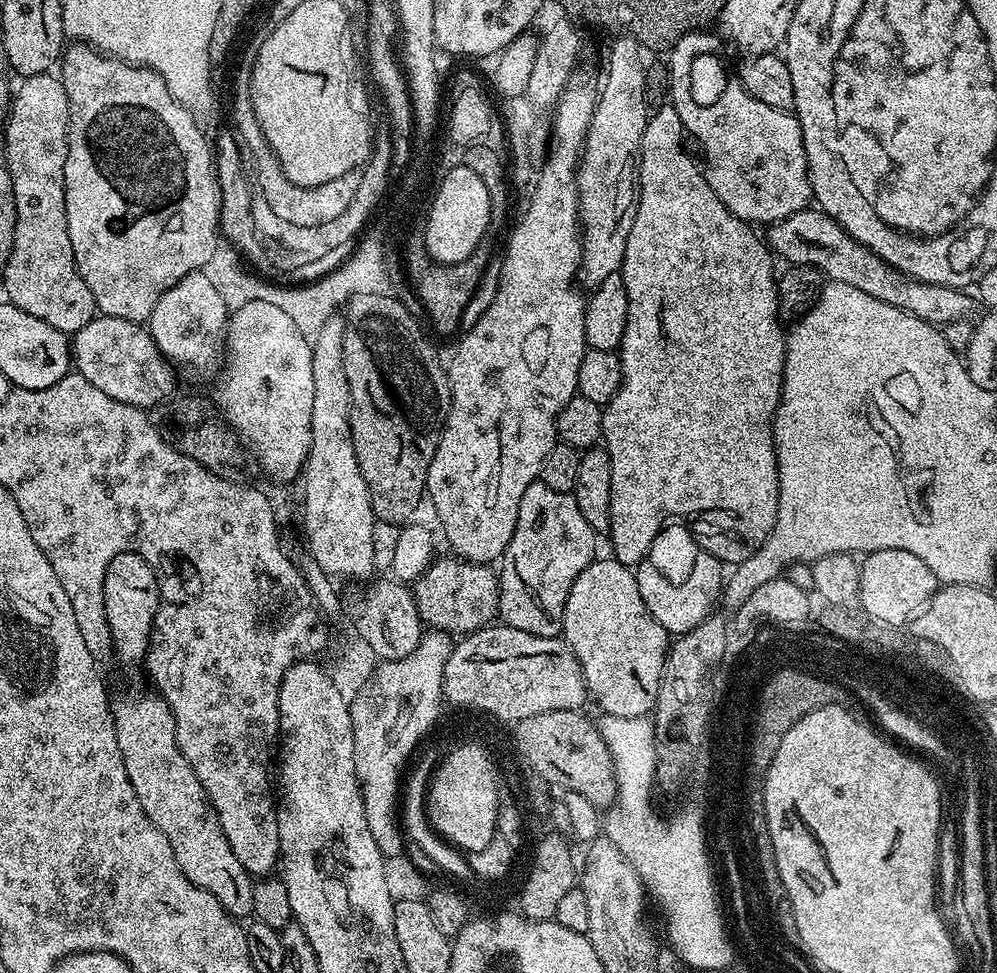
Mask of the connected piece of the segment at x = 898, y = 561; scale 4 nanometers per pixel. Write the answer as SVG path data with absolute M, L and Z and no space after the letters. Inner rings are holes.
M878 550L867 553L860 565L859 607L866 614L872 614L882 621L895 622L902 620L912 608L916 608L928 592L938 587L935 574L922 562L922 558L906 550Z

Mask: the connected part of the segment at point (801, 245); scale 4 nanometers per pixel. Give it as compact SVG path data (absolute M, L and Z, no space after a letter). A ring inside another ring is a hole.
M815 207L803 208L801 212L790 214L785 220L775 221L767 232L766 240L771 251L777 257L785 256L789 265L814 266L829 281L858 286L858 290L866 290L870 298L878 298L890 306L898 306L928 324L943 326L954 320L963 320L971 317L971 312L978 308L977 301L973 297L972 301L965 289L927 284L891 268L885 260L859 244L834 217L827 216Z

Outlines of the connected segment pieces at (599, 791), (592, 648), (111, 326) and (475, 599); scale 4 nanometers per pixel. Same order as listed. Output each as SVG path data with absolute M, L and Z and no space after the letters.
M580 710L538 713L536 720L528 720L520 728L520 747L533 765L545 769L560 768L571 791L582 794L582 798L590 798L596 808L608 810L614 804L616 773L612 771L612 758L600 737L599 727L595 723L591 724L584 714Z
M614 558L607 559L593 560L586 570L582 570L582 574L578 574L574 586L570 586L564 607L562 639L578 658L591 699L600 703L601 713L622 718L648 716L656 707L660 679L664 676L664 662L668 658L670 633L652 617L650 610L646 610L635 571Z
M98 314L74 333L70 347L75 371L118 402L152 410L155 404L163 405L177 391L173 365L160 353L152 333L143 323Z
M457 556L437 557L413 585L413 596L421 621L456 636L489 625L499 611L500 587L497 571L485 564L474 564Z

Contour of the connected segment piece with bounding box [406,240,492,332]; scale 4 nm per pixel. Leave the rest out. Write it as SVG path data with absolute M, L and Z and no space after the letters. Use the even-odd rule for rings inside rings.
M412 240L406 248L408 274L416 288L416 294L428 312L428 316L438 332L454 329L462 320L468 304L472 300L474 290L484 276L484 270L492 257L491 247L482 242L471 252L471 256L456 264L432 263L432 268L424 272L424 257L420 252L420 244Z

